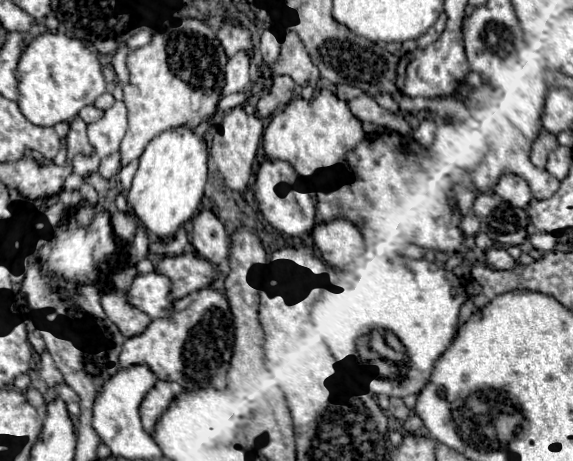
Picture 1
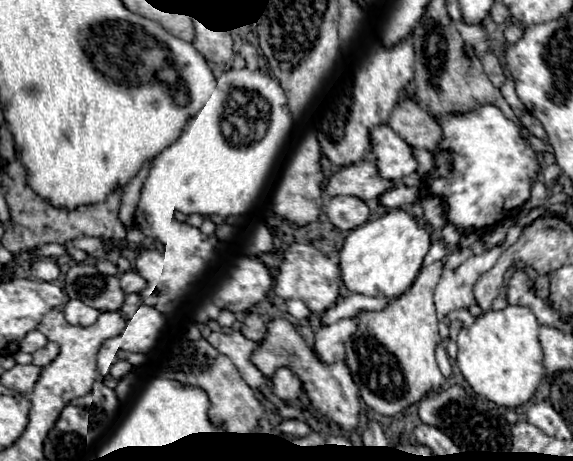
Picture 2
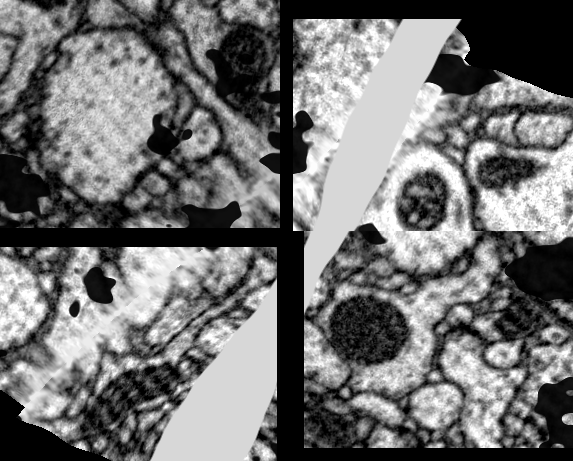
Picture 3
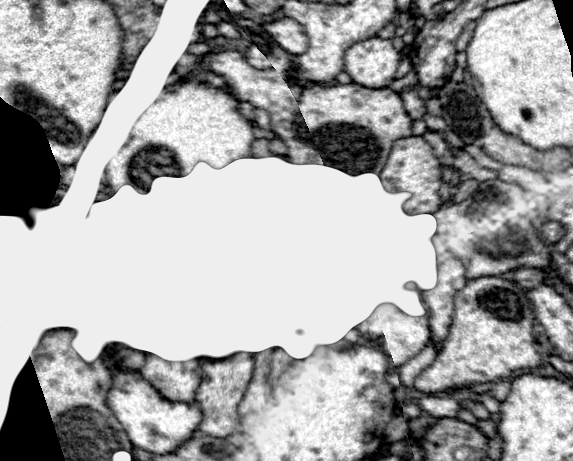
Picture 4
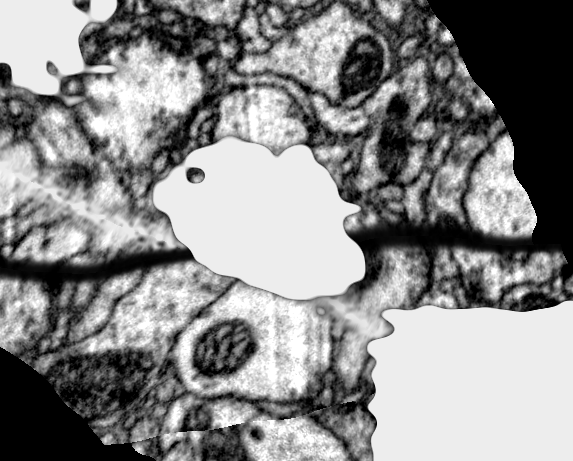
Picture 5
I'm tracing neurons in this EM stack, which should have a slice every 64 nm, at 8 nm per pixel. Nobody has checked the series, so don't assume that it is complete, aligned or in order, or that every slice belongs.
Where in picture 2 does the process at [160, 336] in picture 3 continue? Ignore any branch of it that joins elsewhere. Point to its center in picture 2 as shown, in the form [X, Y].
[311, 276]

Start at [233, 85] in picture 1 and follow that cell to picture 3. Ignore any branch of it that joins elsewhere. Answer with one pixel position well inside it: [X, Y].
[117, 338]

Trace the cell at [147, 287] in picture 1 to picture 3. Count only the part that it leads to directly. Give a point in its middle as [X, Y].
[199, 136]

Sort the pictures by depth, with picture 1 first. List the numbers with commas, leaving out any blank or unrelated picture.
1, 2, 5, 4, 3

